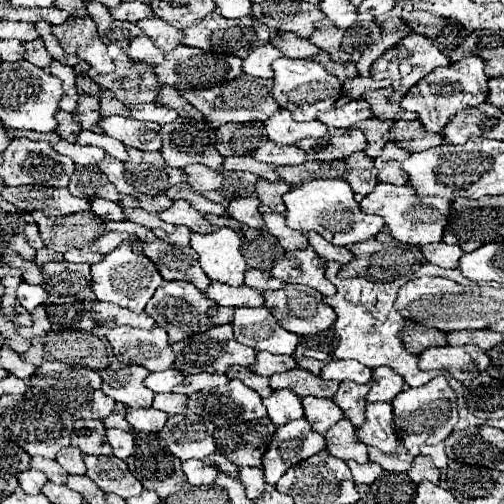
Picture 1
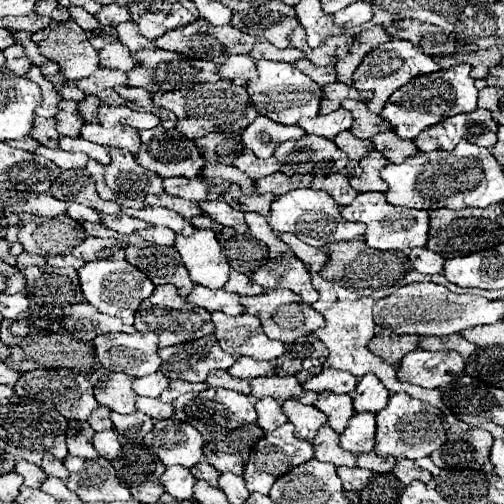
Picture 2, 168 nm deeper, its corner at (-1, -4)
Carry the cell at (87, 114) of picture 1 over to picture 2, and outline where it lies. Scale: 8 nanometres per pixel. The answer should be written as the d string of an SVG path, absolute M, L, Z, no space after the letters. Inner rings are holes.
M60 101L60 115L54 117L56 119L56 131L60 133L60 137L78 137L80 127L84 125L82 117L76 111L76 103L74 101Z

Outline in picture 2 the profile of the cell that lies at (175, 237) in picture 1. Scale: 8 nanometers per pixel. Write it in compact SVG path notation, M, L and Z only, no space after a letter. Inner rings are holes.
M146 227L146 229L140 229L138 235L144 239L144 241L150 241L154 245L174 245L174 237L176 233L168 227Z

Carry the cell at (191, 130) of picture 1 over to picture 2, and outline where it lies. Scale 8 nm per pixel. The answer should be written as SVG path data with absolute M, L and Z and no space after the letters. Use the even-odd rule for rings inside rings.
M162 125L140 135L140 153L136 153L136 163L144 165L148 171L166 177L198 177L204 167L204 159L192 139L186 139L176 129L164 129Z

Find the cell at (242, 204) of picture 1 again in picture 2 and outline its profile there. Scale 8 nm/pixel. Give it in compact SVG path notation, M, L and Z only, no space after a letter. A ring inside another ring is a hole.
M200 201L198 207L204 211L204 215L208 215L210 219L214 219L220 225L232 227L236 233L246 233L248 231L248 225L244 223L244 213L232 209L224 201Z

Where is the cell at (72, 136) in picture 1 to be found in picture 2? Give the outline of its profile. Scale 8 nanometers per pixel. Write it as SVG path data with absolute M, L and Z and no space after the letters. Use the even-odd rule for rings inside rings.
M36 117L32 121L32 139L36 139L44 147L56 147L58 145L58 131L56 131L56 121L46 119L46 117Z

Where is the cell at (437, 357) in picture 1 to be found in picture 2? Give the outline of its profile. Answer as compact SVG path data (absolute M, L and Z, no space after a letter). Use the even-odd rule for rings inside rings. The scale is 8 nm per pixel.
M416 349L400 361L396 377L426 389L448 385L466 367L466 359L456 351L422 351Z

